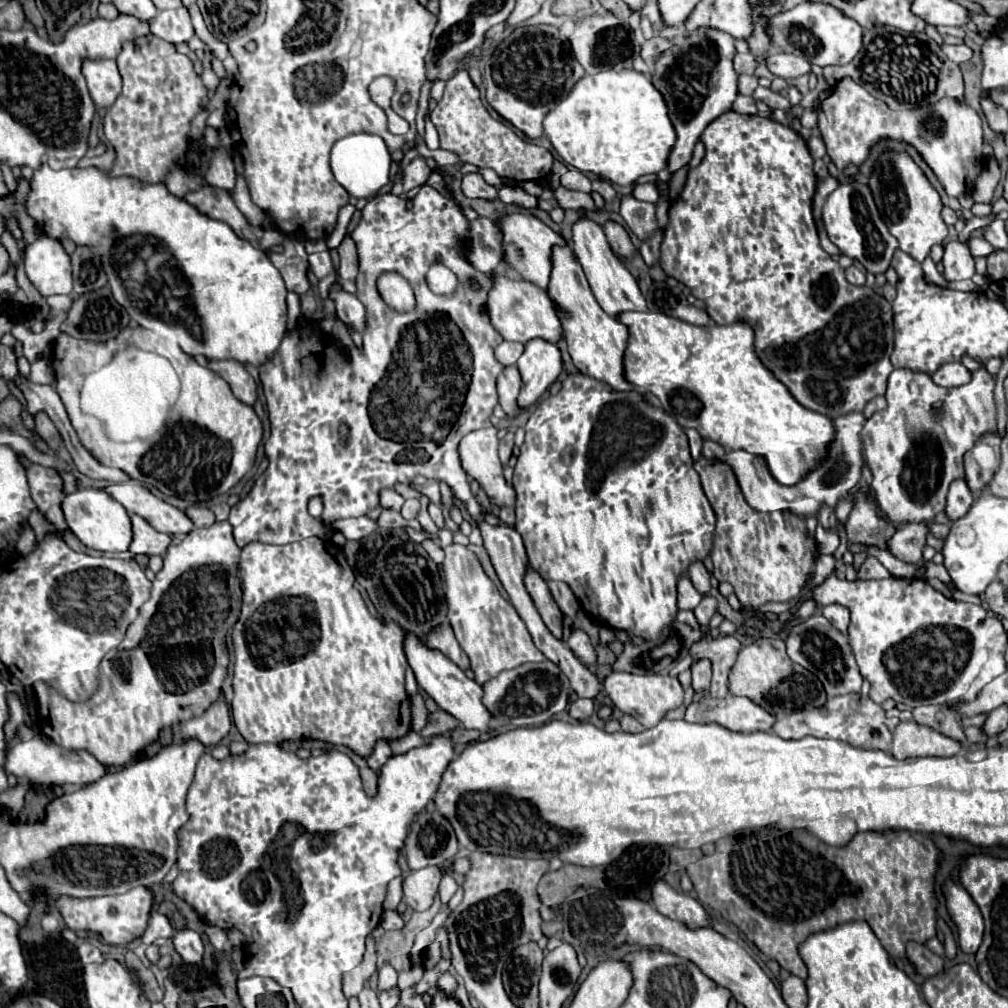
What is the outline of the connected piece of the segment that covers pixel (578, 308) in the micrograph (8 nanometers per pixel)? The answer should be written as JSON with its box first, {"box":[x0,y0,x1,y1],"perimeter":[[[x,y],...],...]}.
{"box":[548,245,636,393],"perimeter":[[[568,245],[552,249],[552,263],[554,263],[554,269],[552,269],[550,285],[548,285],[548,295],[554,299],[562,315],[562,327],[566,333],[568,353],[574,365],[584,375],[590,375],[598,381],[608,383],[614,393],[636,389],[624,377],[624,349],[628,345],[628,327],[620,323],[618,319],[608,317],[600,309],[596,297],[592,297],[592,289],[584,277],[584,271],[576,263],[574,253]]]}

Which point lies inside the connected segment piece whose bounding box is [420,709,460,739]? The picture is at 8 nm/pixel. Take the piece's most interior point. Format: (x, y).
(439, 723)

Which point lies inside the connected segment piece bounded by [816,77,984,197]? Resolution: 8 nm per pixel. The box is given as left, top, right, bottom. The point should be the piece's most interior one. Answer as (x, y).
(948, 135)

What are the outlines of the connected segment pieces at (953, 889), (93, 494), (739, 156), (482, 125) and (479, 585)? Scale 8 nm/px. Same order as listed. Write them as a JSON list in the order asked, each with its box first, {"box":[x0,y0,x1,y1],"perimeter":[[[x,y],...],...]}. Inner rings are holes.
[{"box":[946,883,984,955],"perimeter":[[[946,883],[946,907],[960,929],[960,949],[968,955],[974,955],[976,949],[980,949],[980,941],[984,937],[984,921],[980,909],[966,893],[966,889],[954,883]]]},{"box":[62,489,132,551],"perimeter":[[[78,489],[62,499],[62,511],[72,533],[96,551],[126,551],[132,541],[132,525],[128,511],[104,489]]]},{"box":[660,111,894,417],"perimeter":[[[726,111],[718,119],[714,119],[702,133],[702,141],[706,145],[706,155],[702,163],[688,171],[686,185],[680,193],[680,197],[672,203],[668,211],[668,225],[664,229],[664,241],[660,247],[662,263],[660,267],[668,277],[674,277],[676,281],[684,283],[696,299],[702,299],[706,303],[706,311],[712,321],[718,325],[730,325],[736,321],[746,321],[754,333],[756,333],[756,353],[760,361],[780,379],[794,399],[818,413],[824,413],[828,417],[840,417],[850,411],[862,411],[864,405],[876,397],[886,393],[888,375],[892,373],[890,353],[892,353],[892,341],[894,341],[894,327],[892,327],[892,307],[890,303],[868,287],[854,287],[846,281],[844,269],[838,265],[838,261],[830,259],[830,255],[820,247],[818,231],[814,227],[814,215],[812,215],[812,197],[816,193],[816,173],[812,169],[814,161],[808,153],[806,141],[792,131],[786,125],[780,125],[772,121],[770,117],[760,115],[740,115],[736,111]]]},{"box":[430,69,554,181],"perimeter":[[[460,69],[444,89],[444,97],[430,113],[432,123],[440,135],[440,149],[452,151],[464,163],[472,163],[476,167],[490,167],[500,177],[508,177],[512,181],[538,181],[546,179],[552,173],[554,157],[548,149],[532,145],[518,137],[510,127],[500,121],[494,121],[486,107],[480,101],[480,91],[472,83],[468,69]]]},{"box":[444,543,546,685],"perimeter":[[[452,543],[446,547],[444,559],[446,577],[446,599],[448,599],[448,621],[452,621],[454,637],[470,659],[474,679],[484,685],[502,671],[516,669],[524,663],[544,661],[546,657],[536,649],[524,621],[516,609],[500,595],[496,585],[484,573],[478,557],[464,545]]]}]

